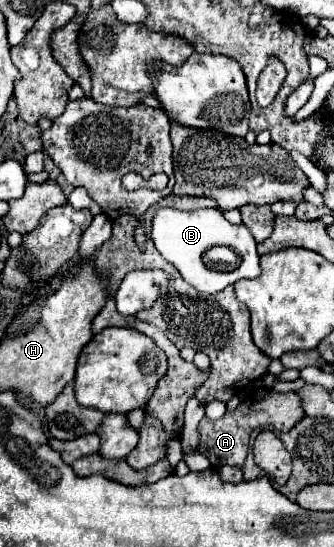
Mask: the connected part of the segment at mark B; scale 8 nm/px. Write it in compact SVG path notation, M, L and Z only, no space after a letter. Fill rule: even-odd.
M156 209L152 217L150 237L158 253L162 253L162 257L178 269L182 279L196 287L200 293L218 293L244 277L254 279L260 275L258 251L252 233L244 225L232 225L230 221L226 221L220 209ZM216 247L226 249L226 259L214 257Z

